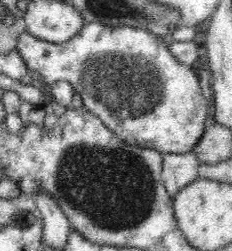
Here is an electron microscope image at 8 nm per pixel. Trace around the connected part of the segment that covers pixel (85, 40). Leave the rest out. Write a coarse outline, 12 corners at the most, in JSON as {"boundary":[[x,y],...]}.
{"boundary":[[88,23],[16,48],[122,142],[192,152],[197,71],[143,28]]}

